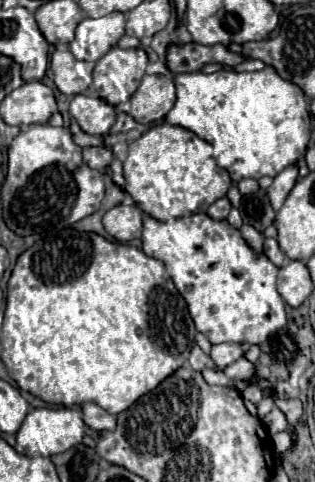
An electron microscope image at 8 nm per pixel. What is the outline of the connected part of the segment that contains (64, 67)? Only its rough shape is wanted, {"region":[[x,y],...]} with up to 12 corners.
{"region":[[52,44],[53,80],[66,96],[92,83],[96,62],[74,60],[70,44]]}

